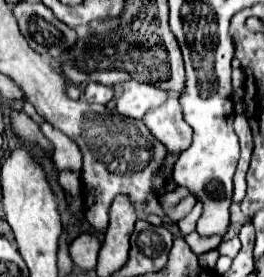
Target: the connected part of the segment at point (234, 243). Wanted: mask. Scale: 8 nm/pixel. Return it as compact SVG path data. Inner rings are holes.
M232 237L232 239L224 239L220 245L218 245L218 251L220 255L226 255L230 259L234 259L240 251L240 239L238 237Z

